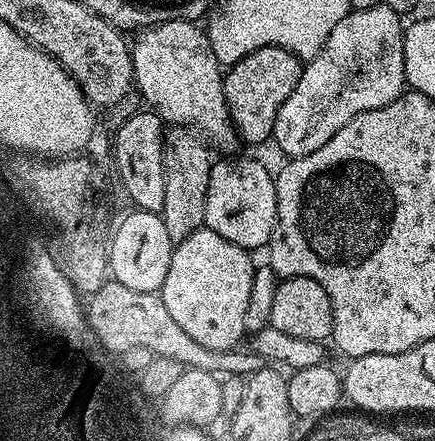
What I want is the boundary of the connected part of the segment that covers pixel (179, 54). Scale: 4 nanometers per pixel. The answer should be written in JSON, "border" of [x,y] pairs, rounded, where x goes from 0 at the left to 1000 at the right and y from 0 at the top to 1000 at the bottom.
{"border":[[[400,45],[326,66],[313,82],[320,84],[299,102],[301,147],[310,170],[306,190],[315,209],[320,200],[322,213],[329,215],[329,227],[338,234],[331,238],[359,254],[386,283],[418,286],[455,299],[487,338],[506,336],[513,342],[506,347],[513,349],[538,347],[531,342],[545,331],[552,333],[554,320],[549,302],[540,297],[540,283],[531,277],[526,240],[517,231],[515,156],[499,141],[480,104],[474,70],[455,52],[434,45]]]}

